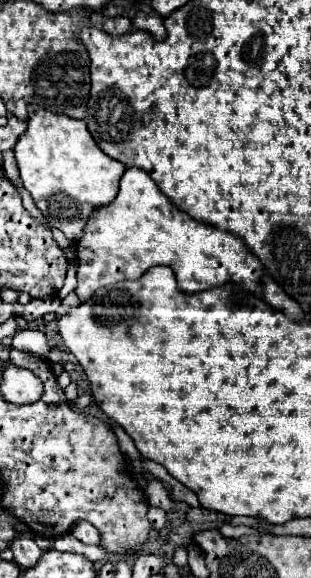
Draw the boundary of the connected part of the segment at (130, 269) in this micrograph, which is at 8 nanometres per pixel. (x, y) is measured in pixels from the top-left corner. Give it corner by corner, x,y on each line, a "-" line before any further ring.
129,168
119,186
117,198
101,208
95,210
93,218
89,218
89,226
85,228
85,236
81,242
77,242
77,260
79,260
79,272
77,272
77,296
81,302
89,300
93,292
101,286
109,286
119,280
137,280
141,278
151,266
169,266
177,274
177,288
185,294
211,290
217,286
233,284
235,296
241,300
243,296
257,294
259,284
265,276
265,268
261,266
259,258
253,256
253,252
241,242
241,238
233,238
233,234
221,234
221,230
213,226
205,226
193,218
189,218
185,212
177,210
159,190
157,184
145,176
143,170

